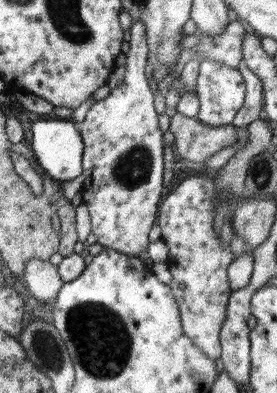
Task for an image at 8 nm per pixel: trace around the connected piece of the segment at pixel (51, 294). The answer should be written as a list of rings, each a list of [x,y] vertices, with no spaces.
[[[29,259],[26,262],[23,283],[30,295],[40,302],[54,302],[63,281],[57,266],[41,259]]]

